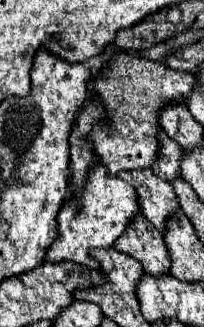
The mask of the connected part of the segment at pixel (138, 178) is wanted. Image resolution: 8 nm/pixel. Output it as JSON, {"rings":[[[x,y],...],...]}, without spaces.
{"rings":[[[150,168],[126,170],[126,172],[120,172],[118,178],[130,182],[130,186],[136,190],[138,206],[142,214],[160,232],[164,232],[164,224],[170,218],[170,214],[174,214],[174,210],[180,210],[172,186],[160,176],[156,176]]]}

